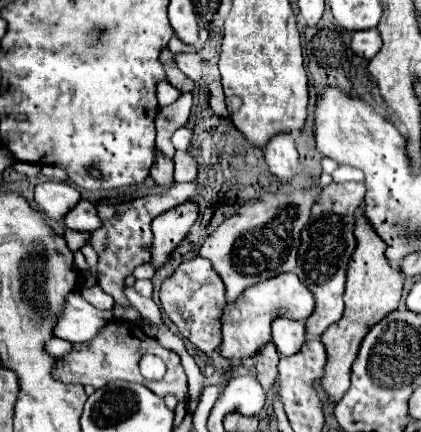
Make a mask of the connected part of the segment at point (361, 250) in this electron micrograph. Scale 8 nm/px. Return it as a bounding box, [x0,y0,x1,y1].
[320,214,404,404]

